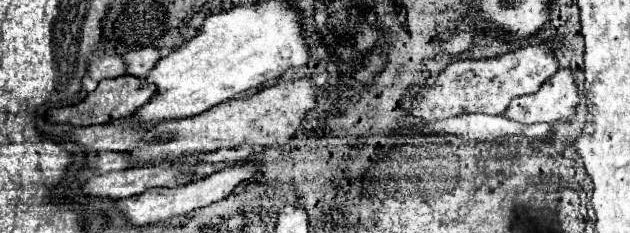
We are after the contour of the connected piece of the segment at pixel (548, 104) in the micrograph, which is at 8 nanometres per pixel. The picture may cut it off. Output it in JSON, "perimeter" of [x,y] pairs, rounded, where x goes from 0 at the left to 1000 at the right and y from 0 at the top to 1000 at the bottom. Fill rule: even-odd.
{"perimeter":[[[886,296],[876,330],[870,330],[870,348],[863,348],[863,365],[851,399],[813,425],[806,468],[797,494],[810,519],[822,519],[822,528],[832,528],[832,536],[844,536],[844,528],[873,528],[873,536],[905,528],[914,502],[917,442],[921,442],[921,391],[917,391],[917,365],[911,356],[908,305],[905,296]]]}

